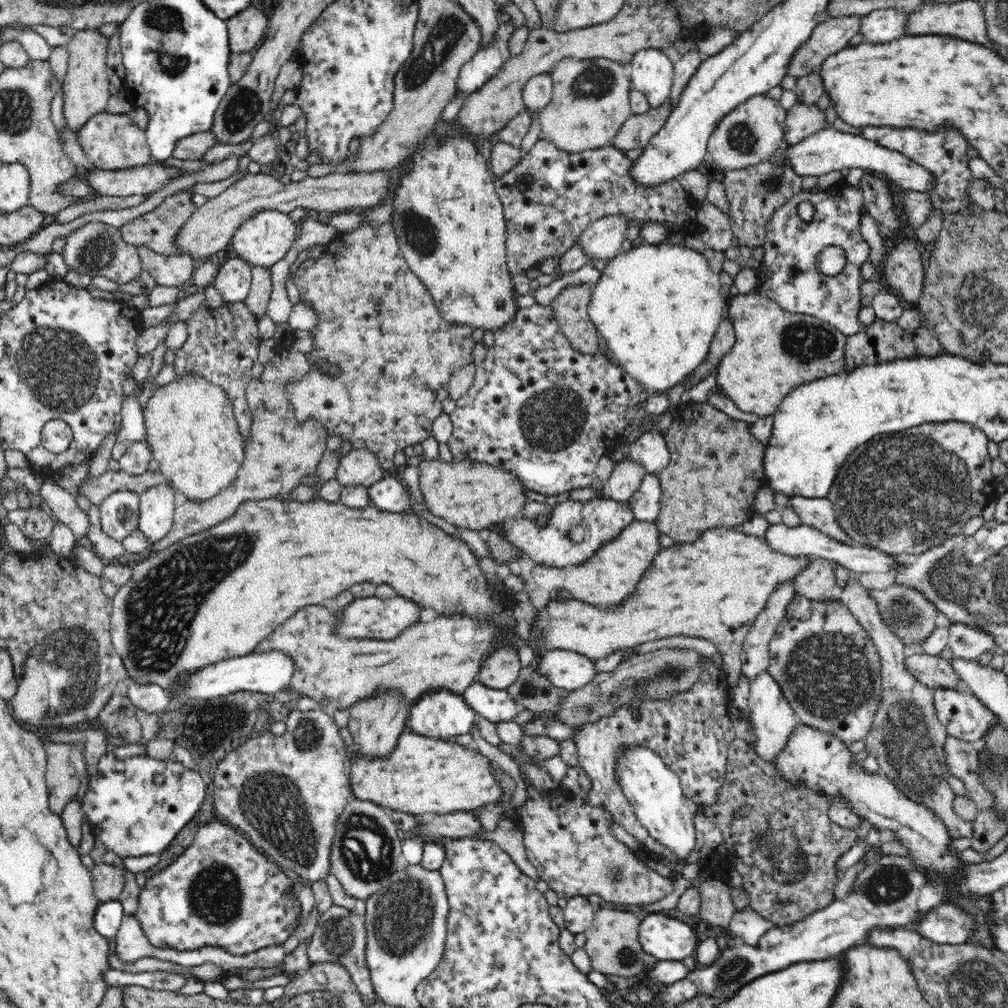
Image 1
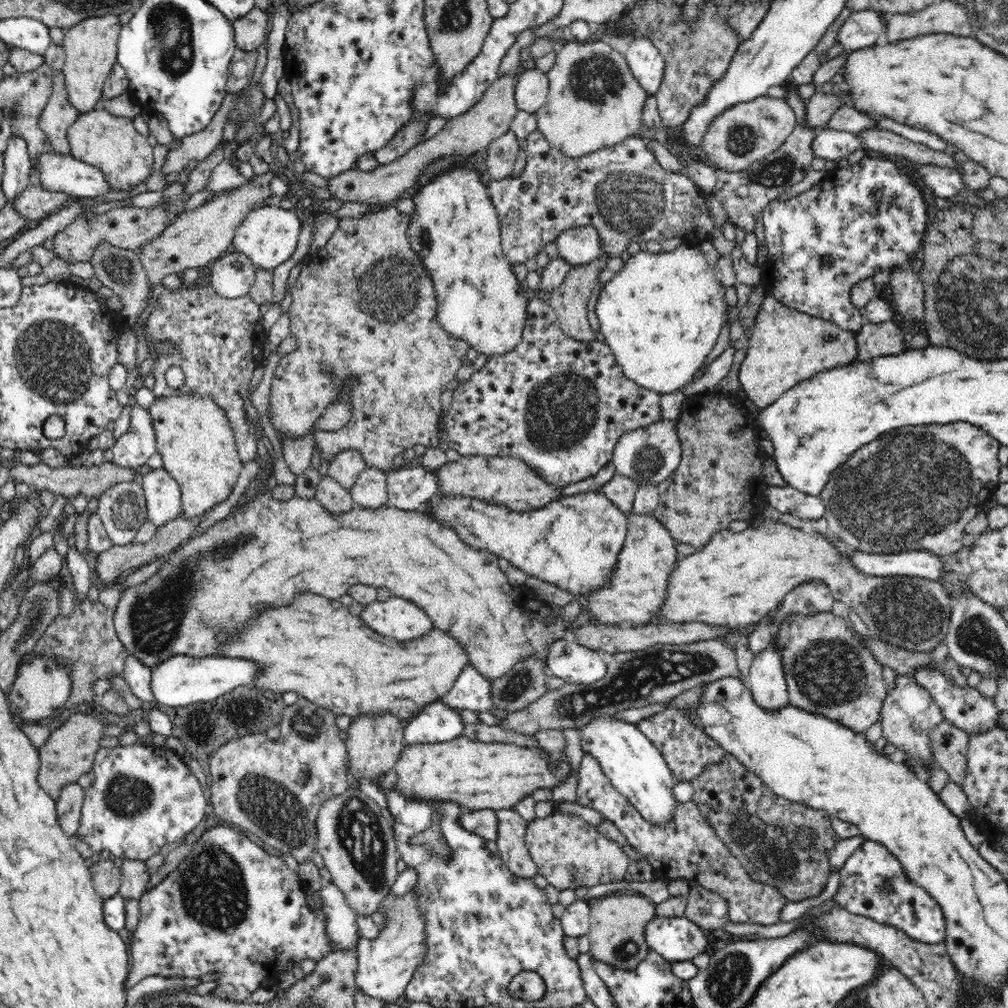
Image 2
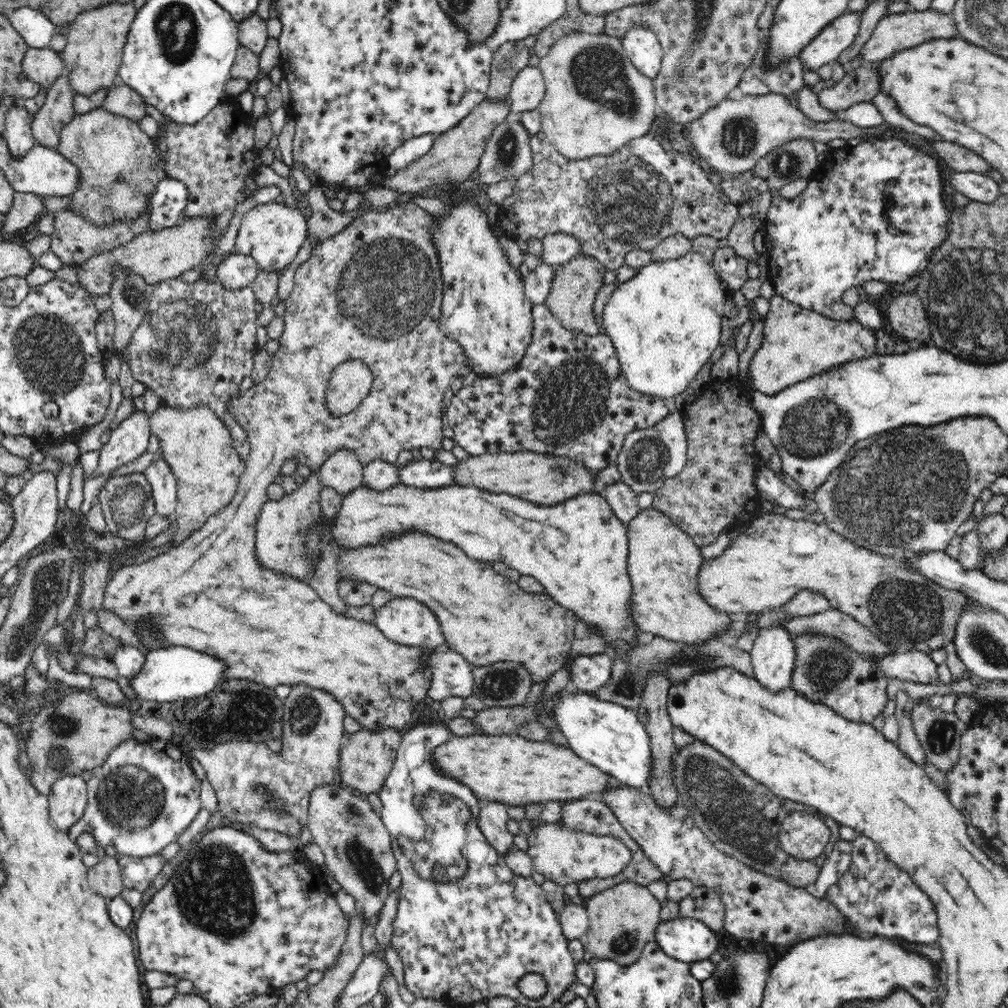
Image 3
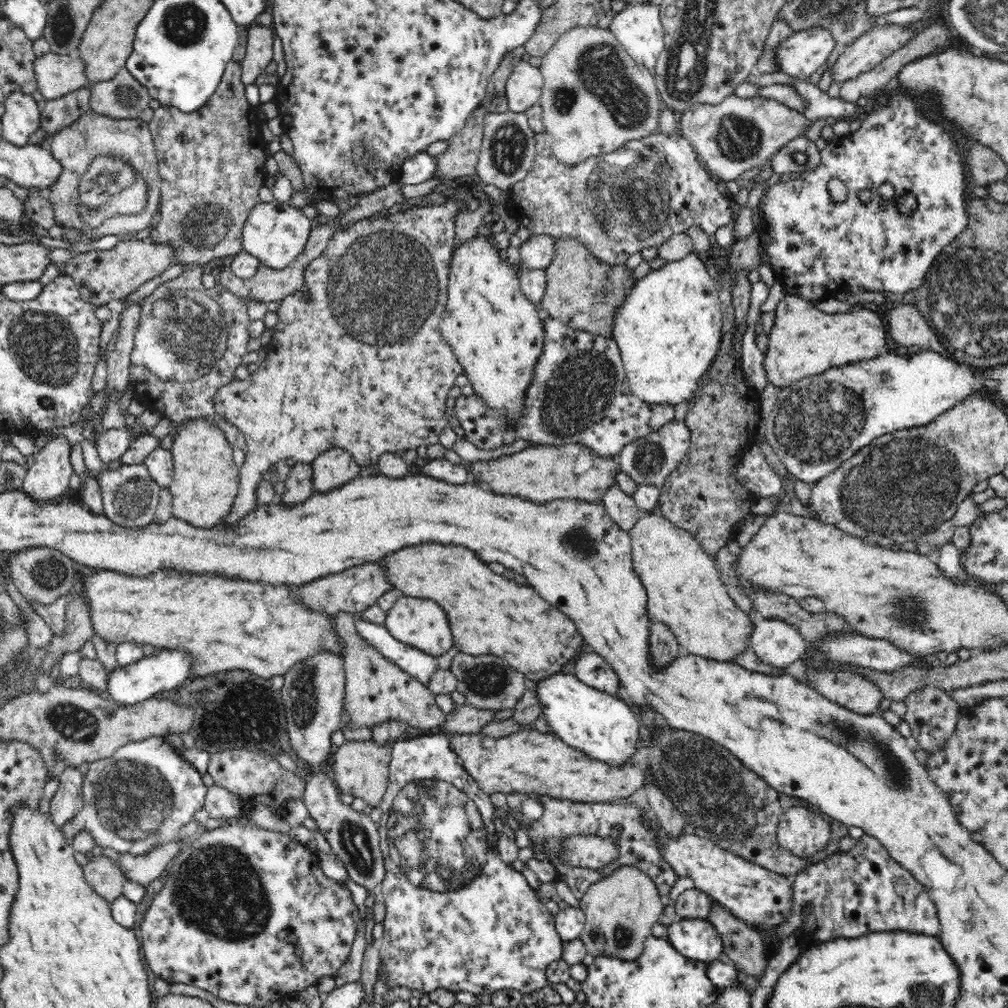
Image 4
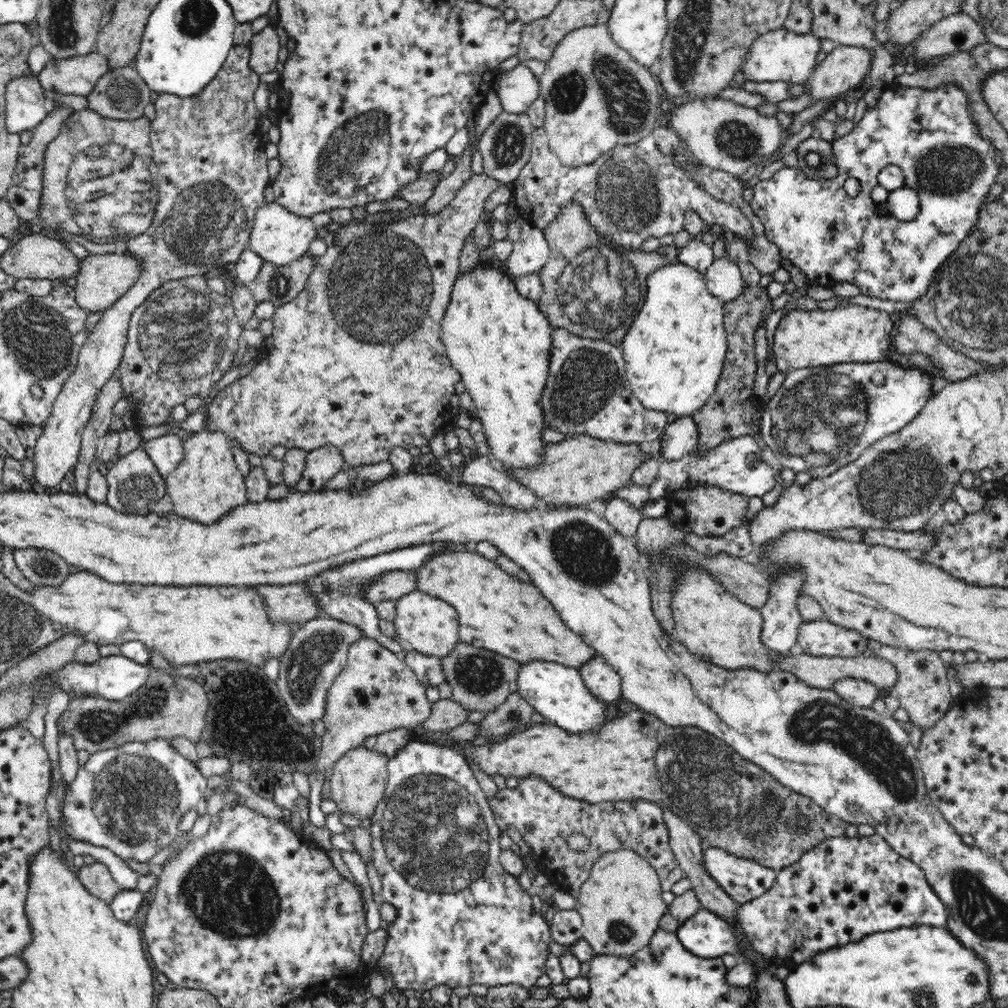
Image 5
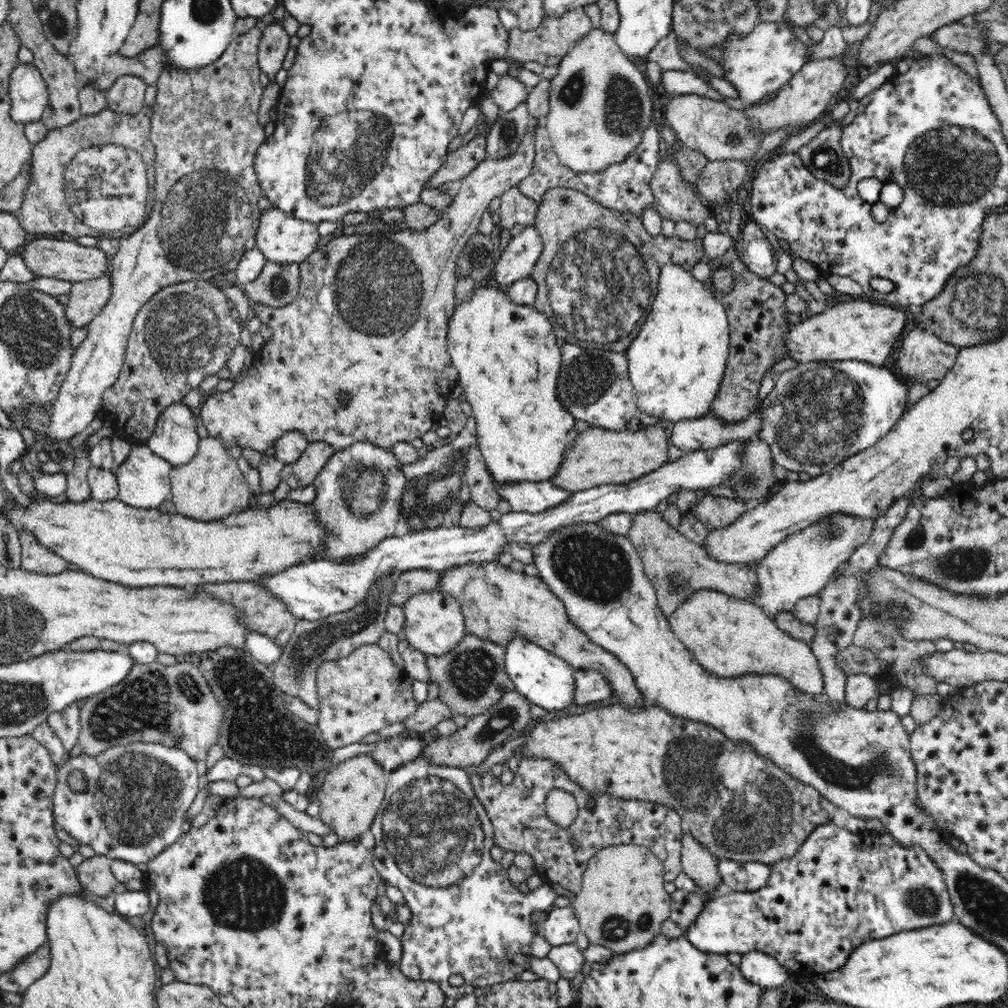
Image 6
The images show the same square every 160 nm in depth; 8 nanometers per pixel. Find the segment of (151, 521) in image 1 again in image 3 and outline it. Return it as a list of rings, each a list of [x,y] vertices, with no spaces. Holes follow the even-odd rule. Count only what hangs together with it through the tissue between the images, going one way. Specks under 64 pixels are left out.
[[[163,458],[154,460],[145,471],[154,499],[156,513],[164,518],[174,518],[177,503],[177,481]]]

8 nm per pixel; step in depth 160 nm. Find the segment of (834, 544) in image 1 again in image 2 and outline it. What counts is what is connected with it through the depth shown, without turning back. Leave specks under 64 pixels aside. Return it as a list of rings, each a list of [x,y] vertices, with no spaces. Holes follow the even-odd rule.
[[[926,550],[899,554],[877,554],[856,551],[850,555],[850,563],[866,576],[922,577],[938,581],[942,574],[941,557]]]

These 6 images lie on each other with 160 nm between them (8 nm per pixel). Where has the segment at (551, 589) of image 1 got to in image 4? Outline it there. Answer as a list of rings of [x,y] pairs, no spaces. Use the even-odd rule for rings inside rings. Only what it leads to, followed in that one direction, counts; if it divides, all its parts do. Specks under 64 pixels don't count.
[[[657,511],[643,513],[629,530],[631,556],[634,570],[646,589],[646,613],[651,623],[664,623],[674,633],[680,648],[680,656],[696,655],[718,662],[732,663],[738,652],[749,648],[749,639],[753,633],[752,621],[748,615],[736,607],[736,603],[727,593],[727,586],[721,579],[713,556],[701,547],[697,538]]]

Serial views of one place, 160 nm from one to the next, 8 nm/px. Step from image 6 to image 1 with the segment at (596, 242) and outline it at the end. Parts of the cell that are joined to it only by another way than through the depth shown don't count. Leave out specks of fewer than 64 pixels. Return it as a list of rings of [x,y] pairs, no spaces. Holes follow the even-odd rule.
[[[582,283],[565,288],[551,302],[552,312],[572,348],[582,354],[596,354],[598,333],[588,317],[592,285]]]

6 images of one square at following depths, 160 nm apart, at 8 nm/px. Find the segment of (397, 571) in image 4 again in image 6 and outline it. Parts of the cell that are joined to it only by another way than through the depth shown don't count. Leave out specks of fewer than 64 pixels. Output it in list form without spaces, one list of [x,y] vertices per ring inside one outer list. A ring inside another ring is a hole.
[[[497,560],[482,564],[452,566],[440,573],[436,590],[455,598],[462,607],[466,634],[505,648],[516,637],[530,641],[566,661],[573,669],[601,672],[612,685],[612,693],[624,706],[642,709],[645,704],[628,667],[604,648],[592,643],[566,616],[564,603],[539,577],[513,571]]]

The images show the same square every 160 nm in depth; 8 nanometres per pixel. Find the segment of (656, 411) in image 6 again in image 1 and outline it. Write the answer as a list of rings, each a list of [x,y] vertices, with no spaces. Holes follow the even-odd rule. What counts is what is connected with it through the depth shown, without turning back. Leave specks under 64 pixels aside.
[[[634,242],[632,248],[624,252],[618,252],[614,258],[610,258],[605,262],[605,266],[600,271],[599,279],[592,285],[591,300],[588,304],[587,313],[590,321],[596,327],[597,333],[606,340],[609,350],[613,357],[618,360],[618,364],[626,371],[634,380],[638,381],[643,388],[650,391],[668,390],[694,372],[700,362],[706,358],[710,348],[712,338],[716,334],[718,326],[726,317],[729,295],[726,292],[726,287],[723,286],[719,279],[719,273],[715,273],[707,258],[703,253],[699,253],[680,244],[660,243],[658,245],[648,245],[646,243]]]

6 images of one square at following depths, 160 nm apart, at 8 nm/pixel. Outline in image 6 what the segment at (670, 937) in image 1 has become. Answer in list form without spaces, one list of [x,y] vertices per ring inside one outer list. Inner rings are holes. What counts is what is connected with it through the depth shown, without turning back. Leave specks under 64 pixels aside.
[[[832,822],[816,828],[796,851],[796,854],[792,855],[792,858],[782,859],[771,865],[768,885],[765,888],[756,890],[756,892],[748,891],[743,893],[725,890],[720,896],[716,896],[715,899],[706,901],[700,915],[686,929],[684,936],[692,943],[692,946],[706,954],[728,955],[736,953],[744,955],[748,954],[748,952],[762,952],[772,956],[792,975],[812,976],[812,974],[822,974],[822,972],[838,970],[838,968],[844,966],[852,950],[855,950],[863,942],[872,940],[872,938],[886,938],[906,930],[942,925],[944,922],[950,922],[952,918],[955,918],[955,915],[953,914],[952,900],[950,900],[946,883],[944,883],[944,875],[940,873],[940,869],[934,865],[934,861],[928,857],[928,854],[924,853],[924,849],[920,849],[920,847],[904,848],[890,833],[870,837],[865,831],[852,833],[845,827],[840,828]]]

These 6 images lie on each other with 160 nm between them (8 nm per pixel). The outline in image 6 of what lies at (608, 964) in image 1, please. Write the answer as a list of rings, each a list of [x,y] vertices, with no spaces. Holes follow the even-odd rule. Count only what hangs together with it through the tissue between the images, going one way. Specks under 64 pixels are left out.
[[[640,845],[606,847],[588,861],[580,894],[574,897],[572,908],[576,910],[581,932],[588,937],[589,944],[600,945],[616,955],[622,955],[645,947],[661,934],[661,925],[671,916],[670,896],[664,890],[663,868],[662,861],[650,849]]]

